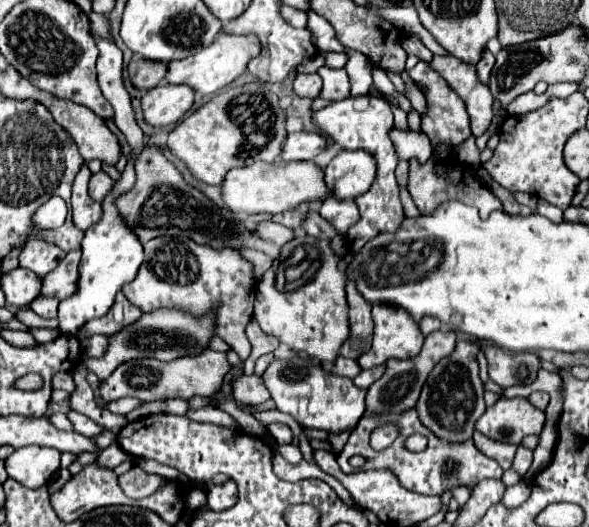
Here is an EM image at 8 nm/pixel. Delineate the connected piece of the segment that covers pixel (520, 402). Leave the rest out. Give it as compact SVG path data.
M497 399L495 405L475 423L475 429L489 439L519 445L527 435L539 435L545 425L545 413L535 409L527 399Z

